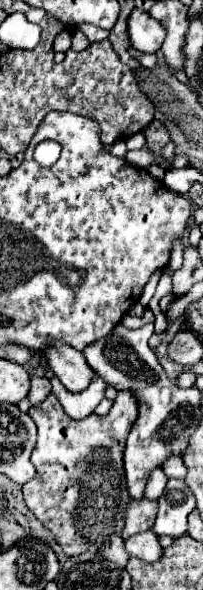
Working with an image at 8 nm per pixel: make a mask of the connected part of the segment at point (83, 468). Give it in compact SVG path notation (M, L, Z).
M123 390L117 392L107 416L91 414L83 420L73 420L65 414L55 394L51 394L45 402L31 406L27 412L37 424L37 444L31 454L37 474L23 484L23 496L35 516L53 532L67 556L93 552L121 568L127 566L129 554L125 552L121 538L129 502L123 446L137 418L137 404L135 396Z

